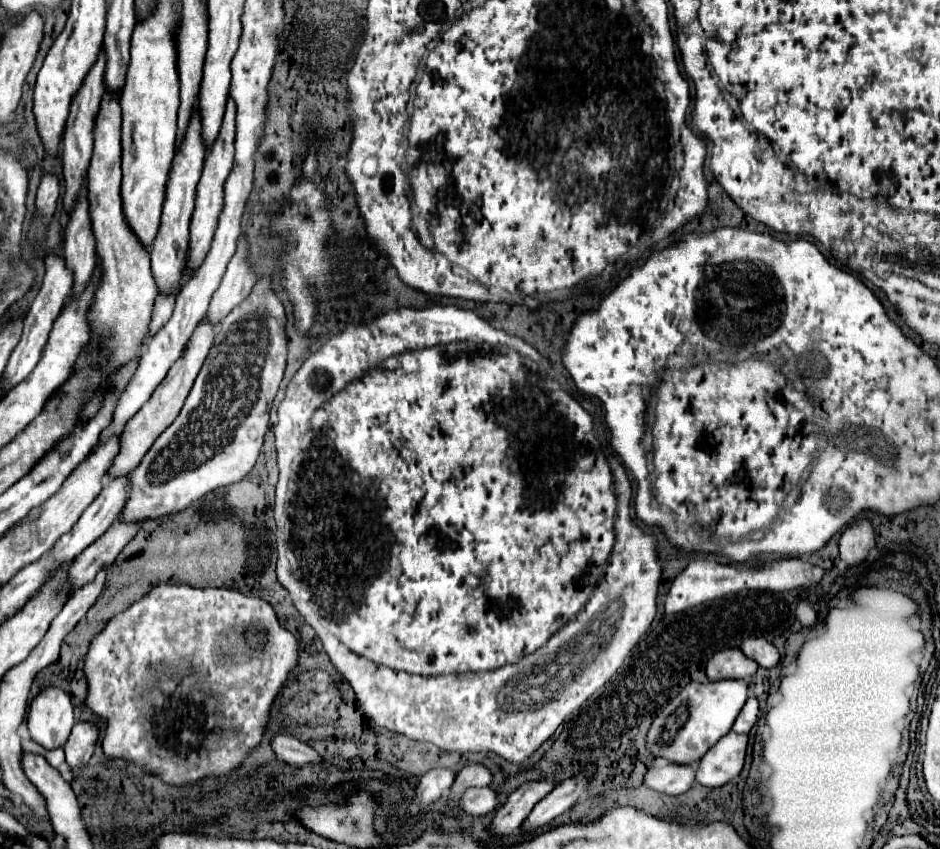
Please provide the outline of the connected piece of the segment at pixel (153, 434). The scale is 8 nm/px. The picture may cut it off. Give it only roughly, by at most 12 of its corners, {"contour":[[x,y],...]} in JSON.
{"contour":[[207,319],[127,423],[109,479],[129,475],[179,415],[213,343]]}

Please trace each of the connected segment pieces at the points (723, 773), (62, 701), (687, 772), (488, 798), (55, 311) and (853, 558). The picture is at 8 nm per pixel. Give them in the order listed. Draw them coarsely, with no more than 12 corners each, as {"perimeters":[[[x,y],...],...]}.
{"perimeters":[[[729,731],[697,765],[697,781],[723,787],[745,763],[747,735]],[[57,687],[41,691],[27,713],[31,739],[61,747],[73,705]],[[653,761],[643,785],[665,795],[683,795],[695,767]],[[489,787],[467,789],[461,805],[469,815],[489,815],[499,799]],[[47,255],[47,275],[27,313],[1,385],[9,391],[39,363],[73,279]],[[867,519],[851,523],[839,539],[841,561],[857,567],[875,545]]]}

